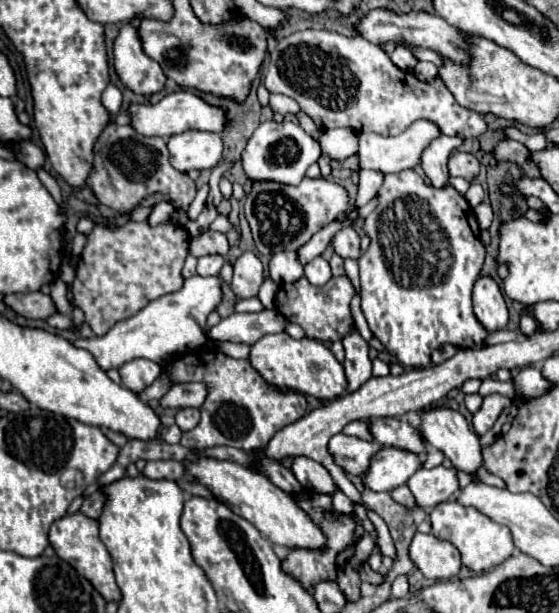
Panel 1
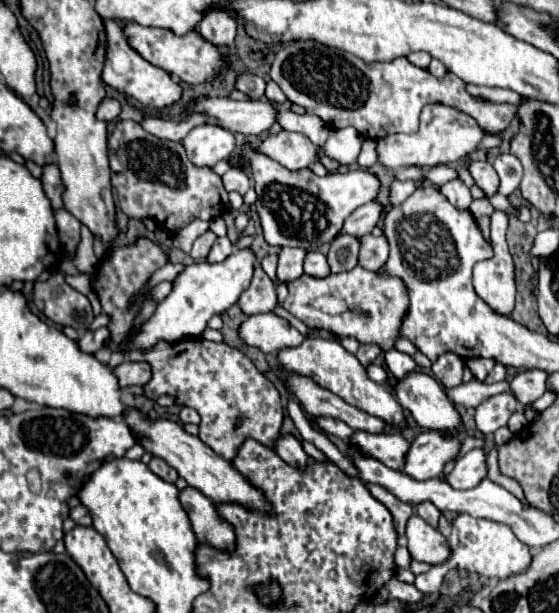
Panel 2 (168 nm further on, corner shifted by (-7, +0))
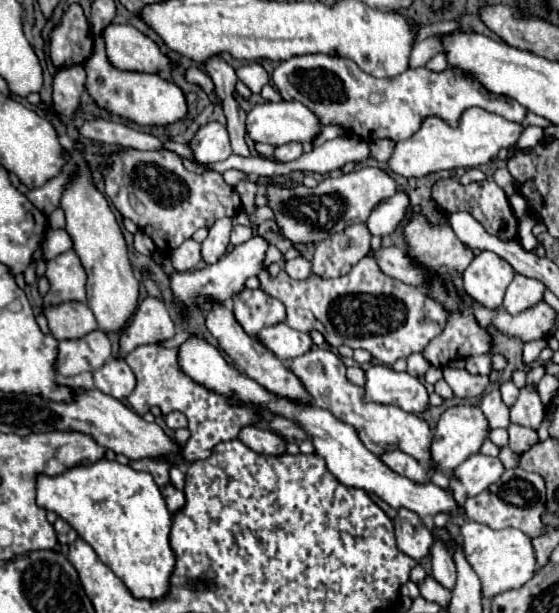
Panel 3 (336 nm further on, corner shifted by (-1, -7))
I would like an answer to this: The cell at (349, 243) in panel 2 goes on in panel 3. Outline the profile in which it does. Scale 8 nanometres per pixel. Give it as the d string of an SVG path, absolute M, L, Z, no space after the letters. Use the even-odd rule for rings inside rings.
M354 224L346 228L346 232L338 232L330 236L330 240L322 240L322 244L316 244L316 252L312 258L312 270L320 278L338 278L344 276L356 266L364 256L370 252L370 232L366 224Z

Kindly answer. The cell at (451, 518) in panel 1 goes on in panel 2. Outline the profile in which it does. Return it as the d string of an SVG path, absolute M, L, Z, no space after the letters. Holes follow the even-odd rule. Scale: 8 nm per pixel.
M466 513L454 519L448 543L452 553L442 567L478 567L476 571L490 579L504 579L516 573L524 573L524 569L528 569L528 565L532 563L530 547L518 541L508 525L490 519L474 519Z

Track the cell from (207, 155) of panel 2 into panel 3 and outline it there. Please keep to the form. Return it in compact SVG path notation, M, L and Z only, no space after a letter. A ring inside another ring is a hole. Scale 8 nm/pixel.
M208 122L202 128L198 128L198 132L192 136L188 146L196 162L202 164L214 164L226 160L232 154L226 126L220 122Z

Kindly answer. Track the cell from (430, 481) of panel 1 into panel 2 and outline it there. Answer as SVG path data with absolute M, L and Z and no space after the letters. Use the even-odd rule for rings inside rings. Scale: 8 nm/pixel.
M472 449L456 461L452 473L446 477L454 489L472 489L488 477L488 463L484 449Z

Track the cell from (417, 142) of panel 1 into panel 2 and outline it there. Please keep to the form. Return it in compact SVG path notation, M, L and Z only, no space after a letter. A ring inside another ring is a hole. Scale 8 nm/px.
M432 103L422 109L420 115L420 129L412 135L388 135L384 139L378 139L378 161L390 169L400 167L434 167L440 163L454 163L458 159L464 159L472 151L478 149L482 137L486 135L484 129L476 123L476 119L468 117L466 113L460 113L456 107Z

